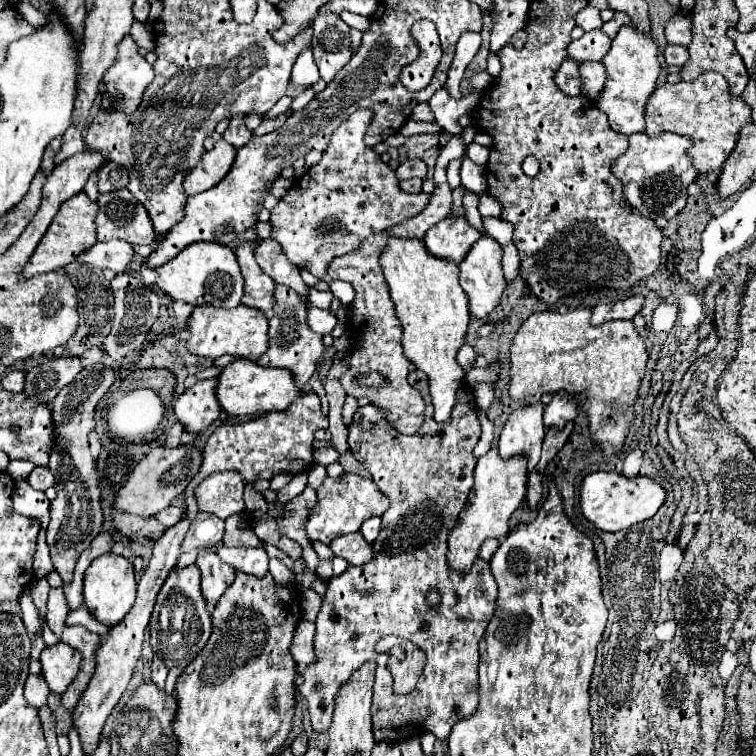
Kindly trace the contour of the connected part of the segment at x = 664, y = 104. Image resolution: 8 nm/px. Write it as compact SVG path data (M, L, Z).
M705 71L691 83L677 83L677 85L661 85L657 87L647 103L647 129L645 133L655 137L663 131L671 133L683 133L693 139L693 147L689 149L689 155L693 157L693 165L699 173L713 173L723 167L729 153L733 151L737 143L739 129L751 119L751 109L747 109L747 103L743 97L735 97L729 93L727 79L721 73Z

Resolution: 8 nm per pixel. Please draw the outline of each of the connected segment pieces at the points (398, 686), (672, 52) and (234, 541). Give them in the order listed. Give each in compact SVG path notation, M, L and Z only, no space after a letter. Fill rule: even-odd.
M395 637L395 645L403 645L405 647L405 659L401 663L395 663L395 669L393 669L393 689L401 695L401 693L409 693L421 671L423 671L423 665L425 665L425 654L417 645L413 645L411 641L405 641L405 639L399 639Z
M667 45L667 49L665 49L665 61L667 61L667 65L677 65L677 67L681 67L681 65L685 65L687 57L689 57L689 53L687 53L685 47Z
M233 515L225 521L225 537L223 537L223 543L227 547L235 547L235 545L261 545L261 541L257 539L257 535L253 533L253 527L247 527L247 529L239 529L237 527L237 521L243 517L241 515Z

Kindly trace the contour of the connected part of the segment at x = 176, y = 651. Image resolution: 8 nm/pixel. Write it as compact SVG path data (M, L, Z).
M187 565L183 569L175 567L167 575L163 589L157 595L155 609L153 609L153 615L149 621L151 647L153 647L153 653L167 667L185 669L199 655L199 651L205 647L205 643L211 635L211 617L207 613L207 605L201 595L199 579L201 579L201 575L195 565Z

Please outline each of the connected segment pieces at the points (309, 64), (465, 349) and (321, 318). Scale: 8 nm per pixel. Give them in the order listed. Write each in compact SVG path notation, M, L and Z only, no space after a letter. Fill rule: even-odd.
M311 47L303 49L303 53L299 53L295 65L293 65L293 75L291 75L291 81L295 85L313 85L319 81L319 71L317 71L317 65L313 61L313 53L311 53Z
M465 343L459 351L457 351L457 363L461 365L461 367L469 367L471 363L473 363L473 357L475 357L477 353Z
M309 307L309 319L307 319L309 327L321 335L331 333L333 325L335 325L335 317L331 311L323 311L317 307Z

